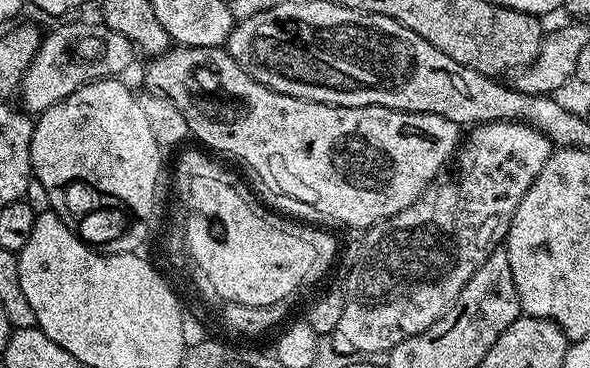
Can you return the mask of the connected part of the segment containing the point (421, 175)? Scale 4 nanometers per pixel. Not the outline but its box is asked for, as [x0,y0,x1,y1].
[145,45,460,228]

